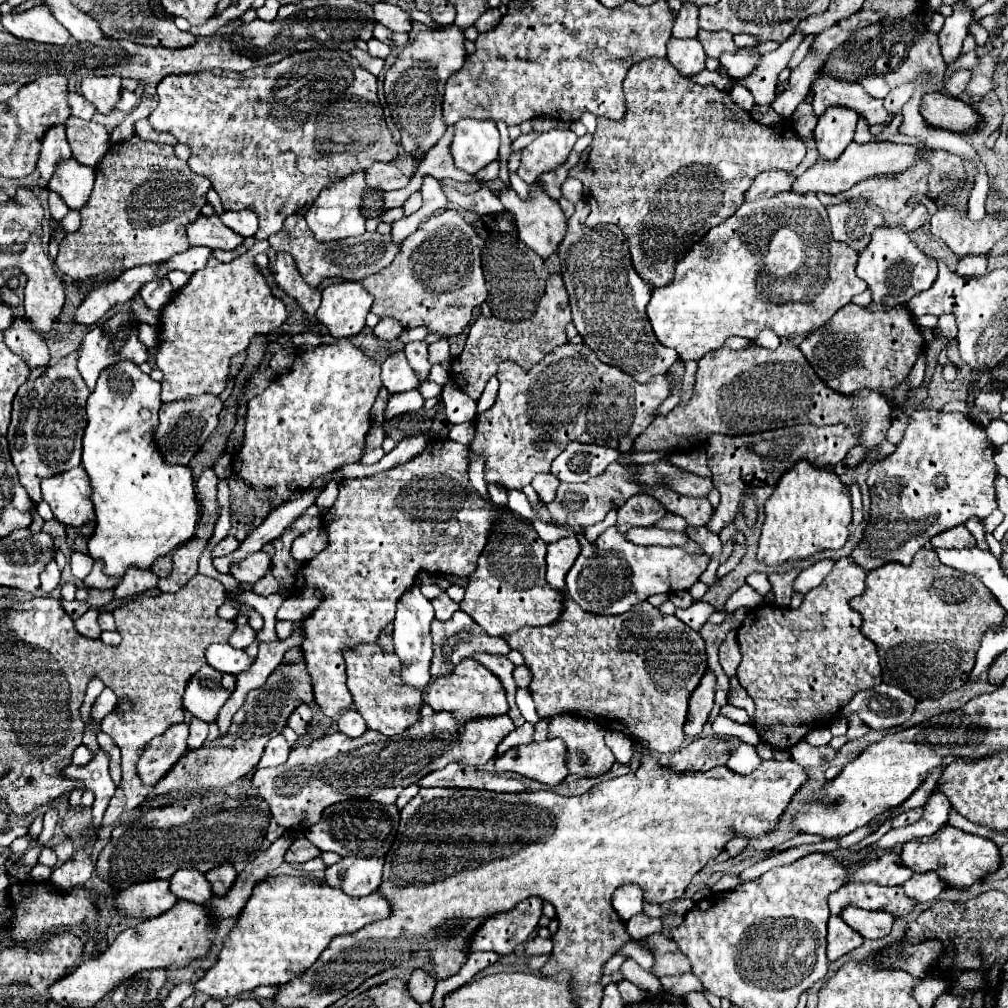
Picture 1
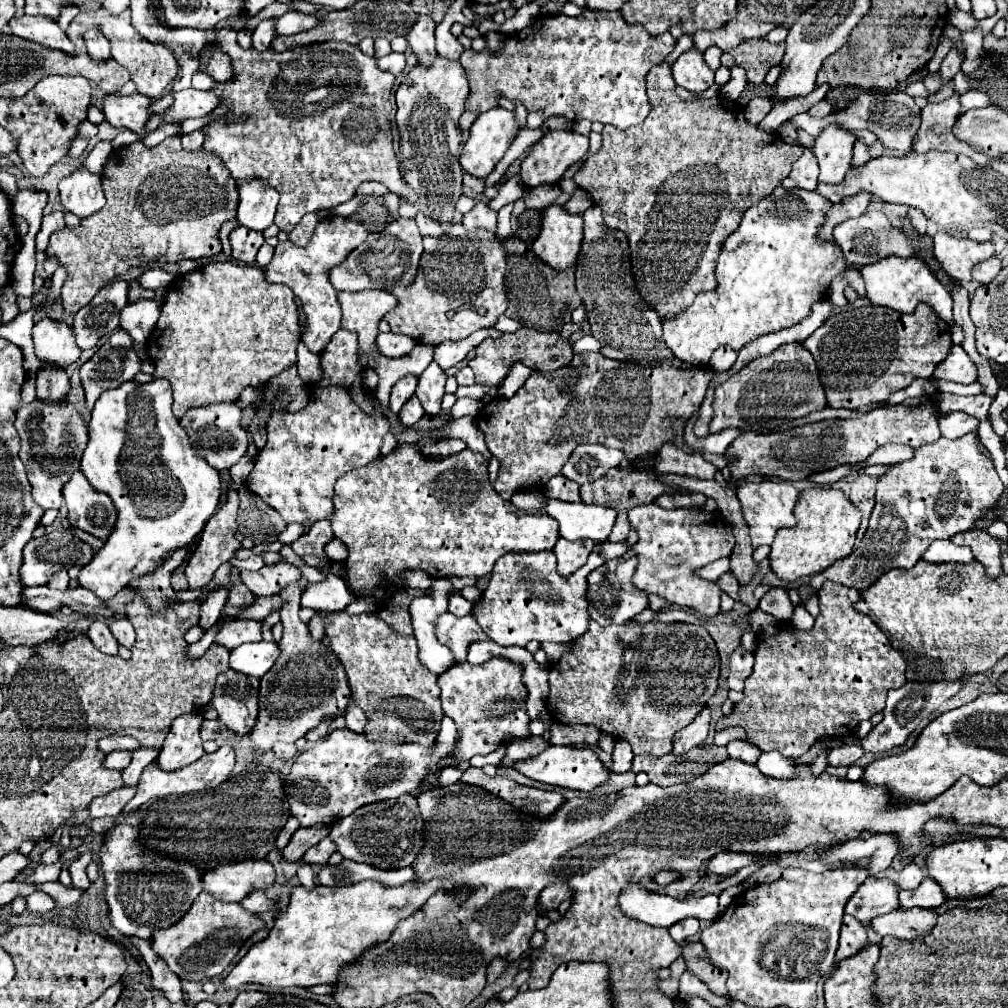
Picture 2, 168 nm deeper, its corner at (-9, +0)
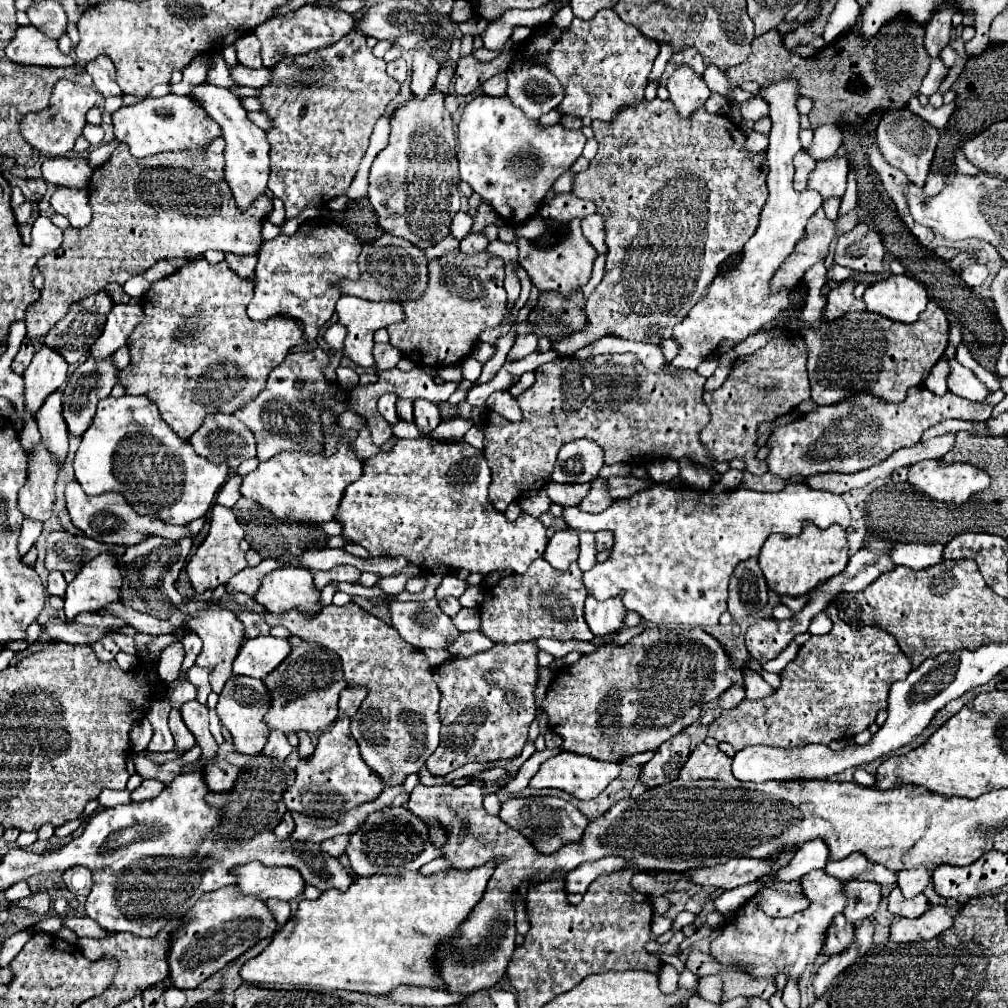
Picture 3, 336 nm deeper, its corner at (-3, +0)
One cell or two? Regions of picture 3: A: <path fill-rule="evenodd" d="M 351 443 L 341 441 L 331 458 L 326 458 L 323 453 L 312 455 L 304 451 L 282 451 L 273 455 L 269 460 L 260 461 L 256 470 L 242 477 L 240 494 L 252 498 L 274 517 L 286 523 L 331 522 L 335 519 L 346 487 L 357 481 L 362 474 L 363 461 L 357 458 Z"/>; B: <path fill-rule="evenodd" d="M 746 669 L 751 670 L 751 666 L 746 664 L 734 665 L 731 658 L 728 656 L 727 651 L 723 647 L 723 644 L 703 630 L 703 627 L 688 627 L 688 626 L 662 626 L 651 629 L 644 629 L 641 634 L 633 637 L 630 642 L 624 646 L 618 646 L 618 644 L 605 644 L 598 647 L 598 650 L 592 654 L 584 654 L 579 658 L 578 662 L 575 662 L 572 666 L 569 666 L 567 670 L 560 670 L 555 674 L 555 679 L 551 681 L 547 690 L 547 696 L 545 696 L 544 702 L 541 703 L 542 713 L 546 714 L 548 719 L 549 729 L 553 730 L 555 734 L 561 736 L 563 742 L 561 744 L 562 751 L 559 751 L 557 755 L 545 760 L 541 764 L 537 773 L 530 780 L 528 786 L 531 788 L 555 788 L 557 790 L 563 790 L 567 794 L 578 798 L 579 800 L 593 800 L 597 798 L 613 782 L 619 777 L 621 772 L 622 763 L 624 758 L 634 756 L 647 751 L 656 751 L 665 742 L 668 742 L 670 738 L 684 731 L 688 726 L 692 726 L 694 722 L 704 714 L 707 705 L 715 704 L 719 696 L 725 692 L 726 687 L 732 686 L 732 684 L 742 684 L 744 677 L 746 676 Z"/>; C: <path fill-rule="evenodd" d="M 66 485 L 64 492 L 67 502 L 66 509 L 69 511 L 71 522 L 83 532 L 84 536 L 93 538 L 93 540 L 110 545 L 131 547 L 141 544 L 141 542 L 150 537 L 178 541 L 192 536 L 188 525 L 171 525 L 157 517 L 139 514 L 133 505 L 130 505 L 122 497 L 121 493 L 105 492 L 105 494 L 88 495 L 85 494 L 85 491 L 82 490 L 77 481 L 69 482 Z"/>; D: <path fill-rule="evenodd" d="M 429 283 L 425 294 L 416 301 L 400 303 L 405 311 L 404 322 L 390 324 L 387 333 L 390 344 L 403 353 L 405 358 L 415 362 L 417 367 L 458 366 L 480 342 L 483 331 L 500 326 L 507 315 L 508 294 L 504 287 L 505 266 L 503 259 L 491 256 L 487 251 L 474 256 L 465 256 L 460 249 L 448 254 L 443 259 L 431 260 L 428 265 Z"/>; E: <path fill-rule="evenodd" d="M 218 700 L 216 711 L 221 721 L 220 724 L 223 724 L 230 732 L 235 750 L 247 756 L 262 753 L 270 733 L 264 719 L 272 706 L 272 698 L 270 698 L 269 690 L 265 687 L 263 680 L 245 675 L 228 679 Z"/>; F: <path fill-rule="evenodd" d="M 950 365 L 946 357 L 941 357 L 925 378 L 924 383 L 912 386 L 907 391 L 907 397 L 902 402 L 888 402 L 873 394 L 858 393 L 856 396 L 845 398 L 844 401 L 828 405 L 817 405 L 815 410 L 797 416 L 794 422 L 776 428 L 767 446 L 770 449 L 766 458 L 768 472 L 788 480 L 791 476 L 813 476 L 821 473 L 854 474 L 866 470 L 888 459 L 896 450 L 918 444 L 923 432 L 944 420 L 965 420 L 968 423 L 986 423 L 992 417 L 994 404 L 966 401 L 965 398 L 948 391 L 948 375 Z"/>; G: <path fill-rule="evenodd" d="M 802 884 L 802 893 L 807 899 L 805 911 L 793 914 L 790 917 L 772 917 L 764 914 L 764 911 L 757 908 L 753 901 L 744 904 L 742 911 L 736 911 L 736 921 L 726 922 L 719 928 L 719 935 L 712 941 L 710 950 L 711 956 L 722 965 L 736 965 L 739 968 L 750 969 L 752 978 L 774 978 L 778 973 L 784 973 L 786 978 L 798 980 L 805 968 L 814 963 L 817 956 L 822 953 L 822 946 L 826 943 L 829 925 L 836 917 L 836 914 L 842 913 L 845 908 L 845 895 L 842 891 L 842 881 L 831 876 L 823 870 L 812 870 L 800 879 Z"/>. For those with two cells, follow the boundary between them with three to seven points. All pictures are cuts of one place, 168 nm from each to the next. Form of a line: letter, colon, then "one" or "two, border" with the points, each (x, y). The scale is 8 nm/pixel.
A: one
B: two, border (562, 751), (585, 753), (597, 759), (618, 762), (620, 764)
C: one
D: one
E: one
F: two, border (924, 382), (934, 393), (941, 394), (947, 391)
G: one

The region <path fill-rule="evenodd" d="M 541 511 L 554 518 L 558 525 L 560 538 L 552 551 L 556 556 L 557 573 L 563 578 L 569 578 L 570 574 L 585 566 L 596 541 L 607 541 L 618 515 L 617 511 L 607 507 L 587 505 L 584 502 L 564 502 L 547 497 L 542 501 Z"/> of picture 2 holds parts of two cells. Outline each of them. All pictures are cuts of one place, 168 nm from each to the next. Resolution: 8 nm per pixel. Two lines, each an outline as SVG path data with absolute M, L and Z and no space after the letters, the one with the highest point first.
M547 497L542 501L541 511L556 520L560 537L570 541L607 541L618 515L617 511L607 507Z
M560 537L553 547L556 556L556 569L559 576L569 578L570 574L580 571L589 559L596 541L591 539L580 539L570 541Z

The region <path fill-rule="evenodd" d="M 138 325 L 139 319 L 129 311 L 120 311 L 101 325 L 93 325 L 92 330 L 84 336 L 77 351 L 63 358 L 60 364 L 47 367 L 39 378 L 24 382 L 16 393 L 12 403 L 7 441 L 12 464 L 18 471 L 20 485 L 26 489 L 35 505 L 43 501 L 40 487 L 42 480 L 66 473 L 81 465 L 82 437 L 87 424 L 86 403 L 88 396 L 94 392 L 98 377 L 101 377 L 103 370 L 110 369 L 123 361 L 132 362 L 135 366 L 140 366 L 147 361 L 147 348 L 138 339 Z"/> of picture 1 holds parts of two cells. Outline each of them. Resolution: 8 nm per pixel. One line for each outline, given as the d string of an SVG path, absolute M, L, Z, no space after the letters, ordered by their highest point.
M120 311L101 325L93 325L92 330L84 336L77 350L77 368L89 392L94 392L98 377L101 377L103 370L110 369L123 361L132 362L135 366L147 361L147 348L138 339L138 325L139 319L134 317L133 313Z
M77 351L71 352L56 366L50 366L44 373L33 381L24 382L14 398L11 410L11 421L7 430L12 464L18 471L20 485L26 489L35 505L43 501L41 481L68 472L81 465L82 437L86 429L86 403L91 394L77 368Z

